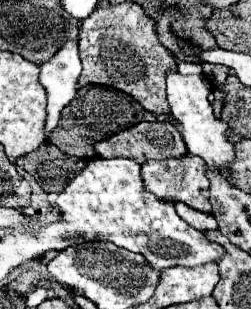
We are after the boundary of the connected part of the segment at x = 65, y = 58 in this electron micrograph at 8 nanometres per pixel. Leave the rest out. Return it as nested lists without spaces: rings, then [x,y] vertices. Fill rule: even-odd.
[[[66,42],[52,60],[40,64],[40,84],[48,94],[48,122],[46,134],[58,124],[62,108],[76,96],[78,92],[78,76],[82,72],[82,64],[78,58],[78,44]]]

